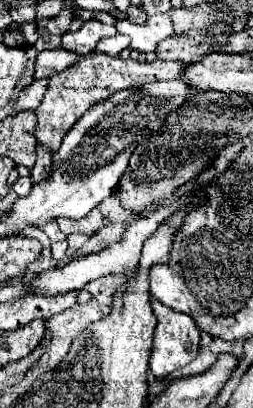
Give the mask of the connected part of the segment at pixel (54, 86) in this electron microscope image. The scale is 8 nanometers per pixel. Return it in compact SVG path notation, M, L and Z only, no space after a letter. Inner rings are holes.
M91 54L71 68L53 74L49 78L49 86L45 92L43 102L37 108L37 128L35 128L35 138L37 142L55 154L57 146L61 146L63 136L69 132L69 128L97 102L111 98L117 90L129 88L129 86L143 86L147 82L157 82L157 80L173 80L181 78L185 72L183 62L179 60L153 60L153 62L139 62L139 60L121 60L119 56L107 56L107 54Z

